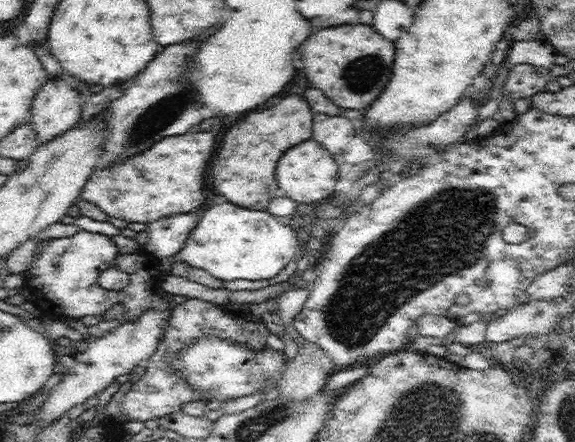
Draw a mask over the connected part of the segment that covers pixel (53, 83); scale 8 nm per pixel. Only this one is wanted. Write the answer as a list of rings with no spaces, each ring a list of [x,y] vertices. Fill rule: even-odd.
[[[51,77],[40,86],[29,116],[38,142],[48,142],[69,127],[76,126],[82,116],[83,98],[61,77]]]

